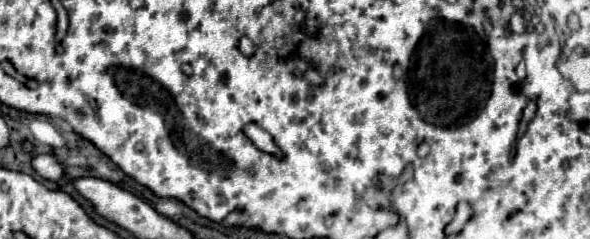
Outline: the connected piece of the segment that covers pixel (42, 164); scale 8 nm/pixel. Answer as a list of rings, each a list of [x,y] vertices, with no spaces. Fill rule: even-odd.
[[[37,154],[37,156],[33,156],[31,158],[31,166],[43,178],[57,180],[55,176],[63,174],[63,168],[61,168],[61,164],[57,162],[57,158],[53,154]]]

